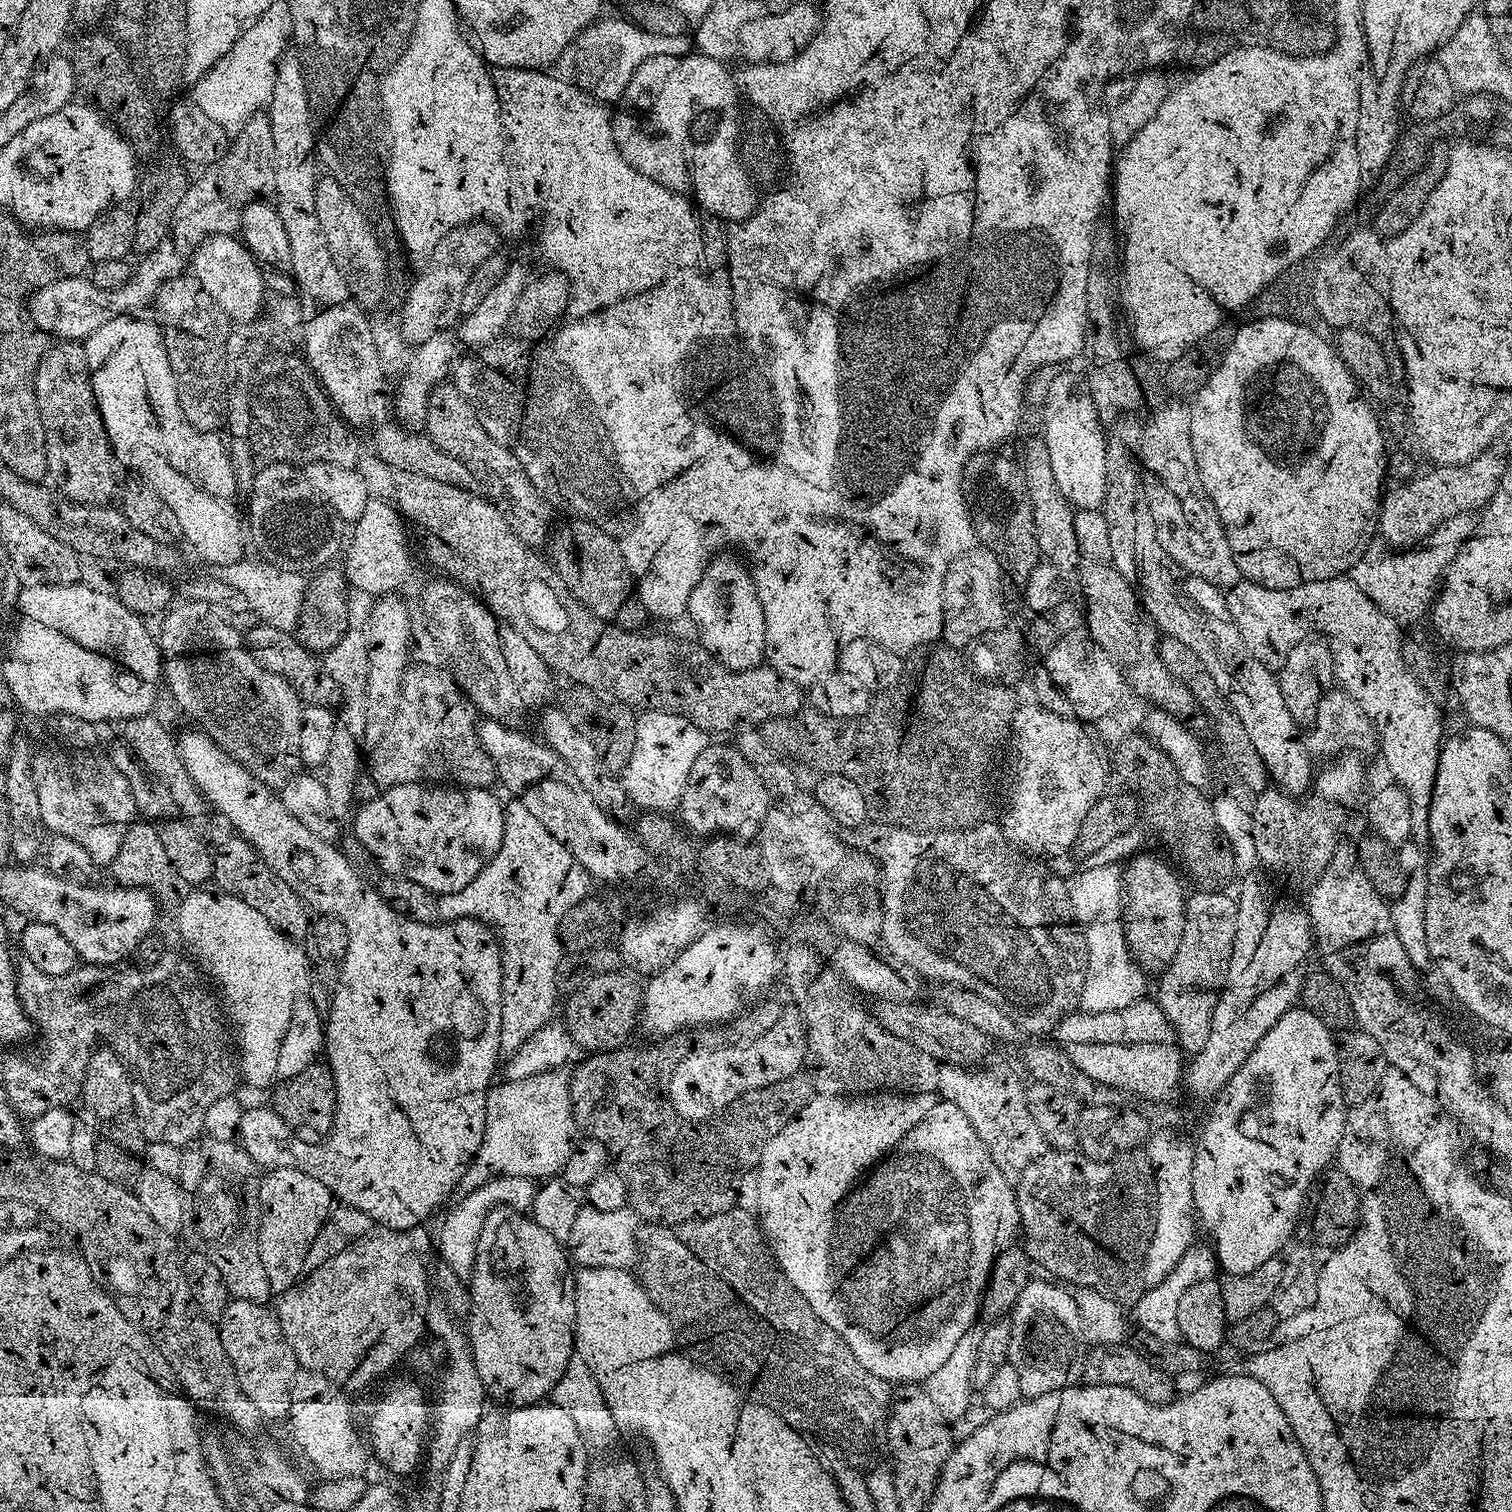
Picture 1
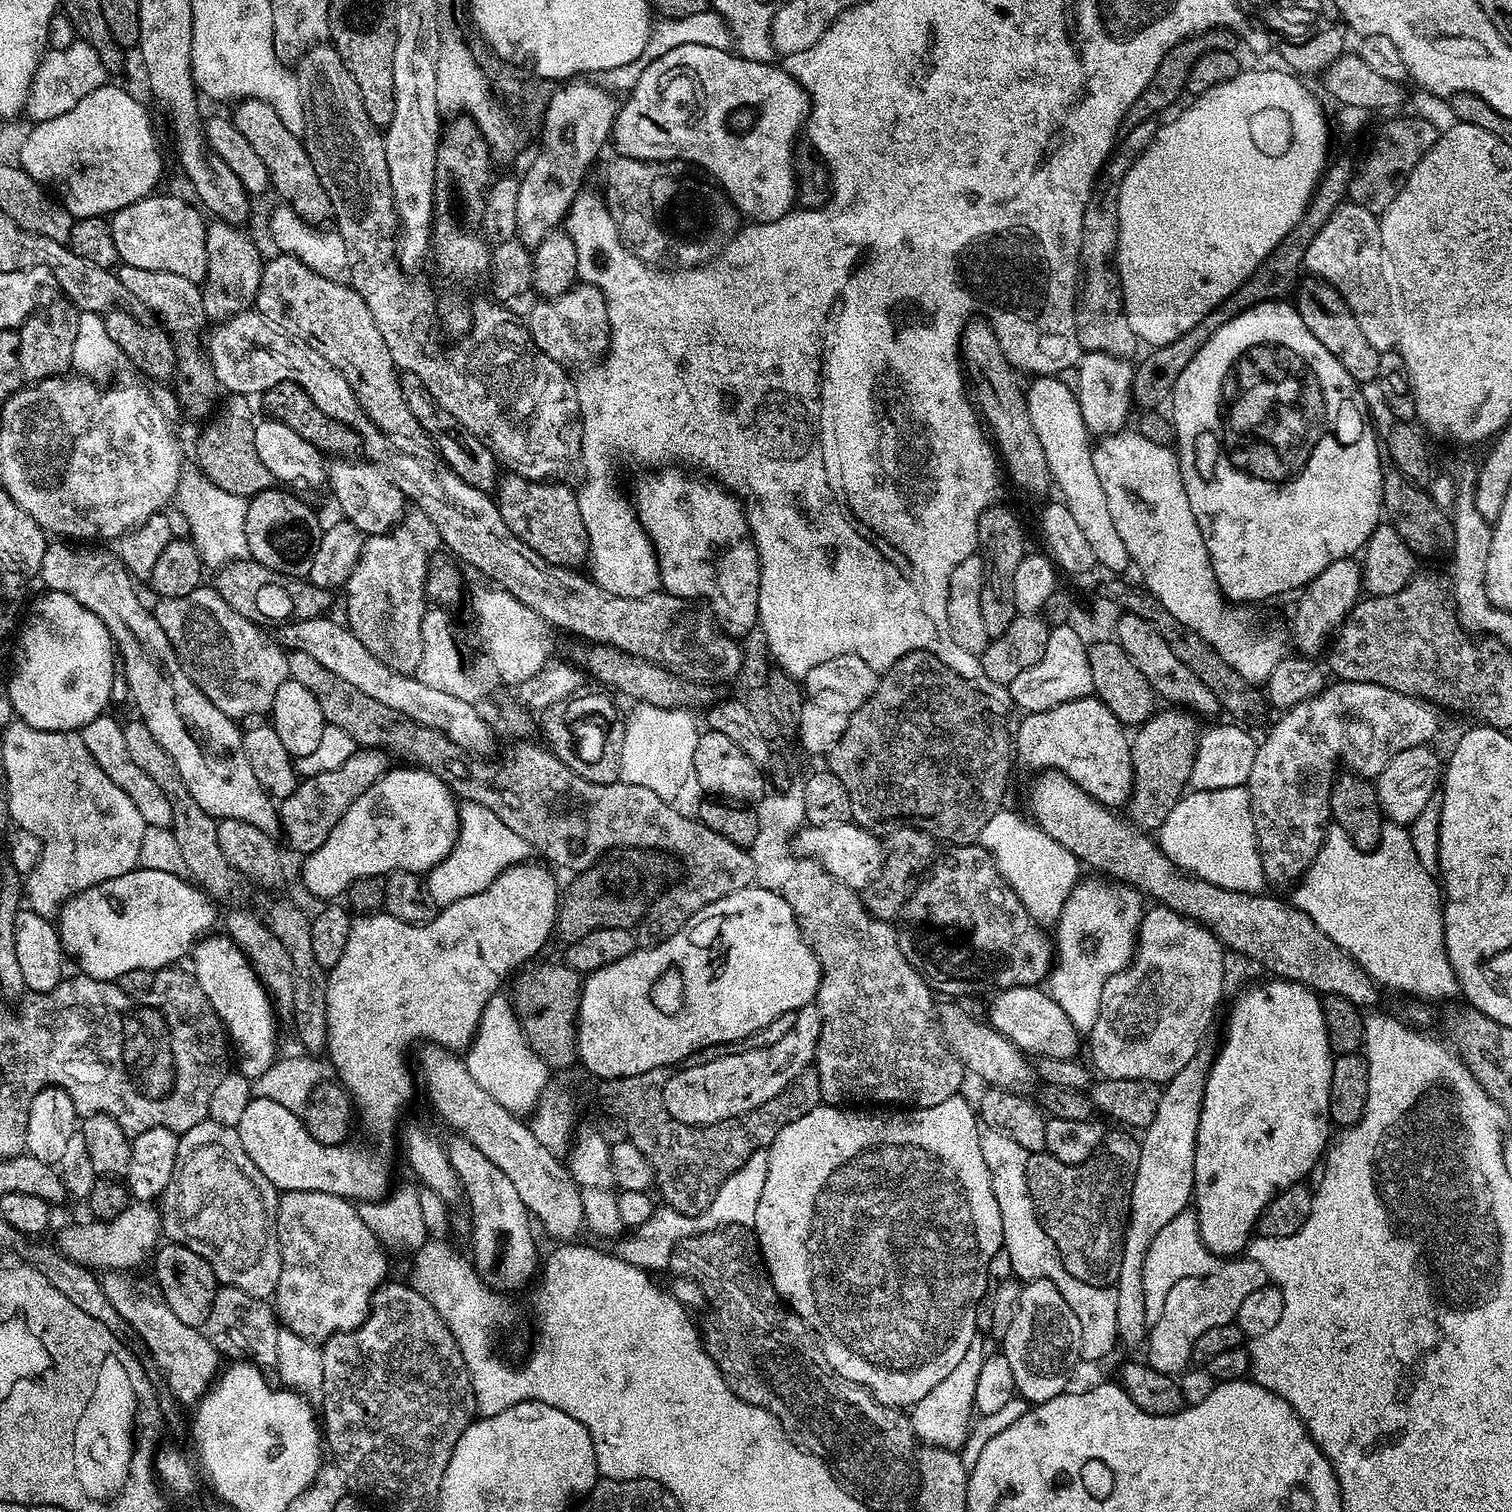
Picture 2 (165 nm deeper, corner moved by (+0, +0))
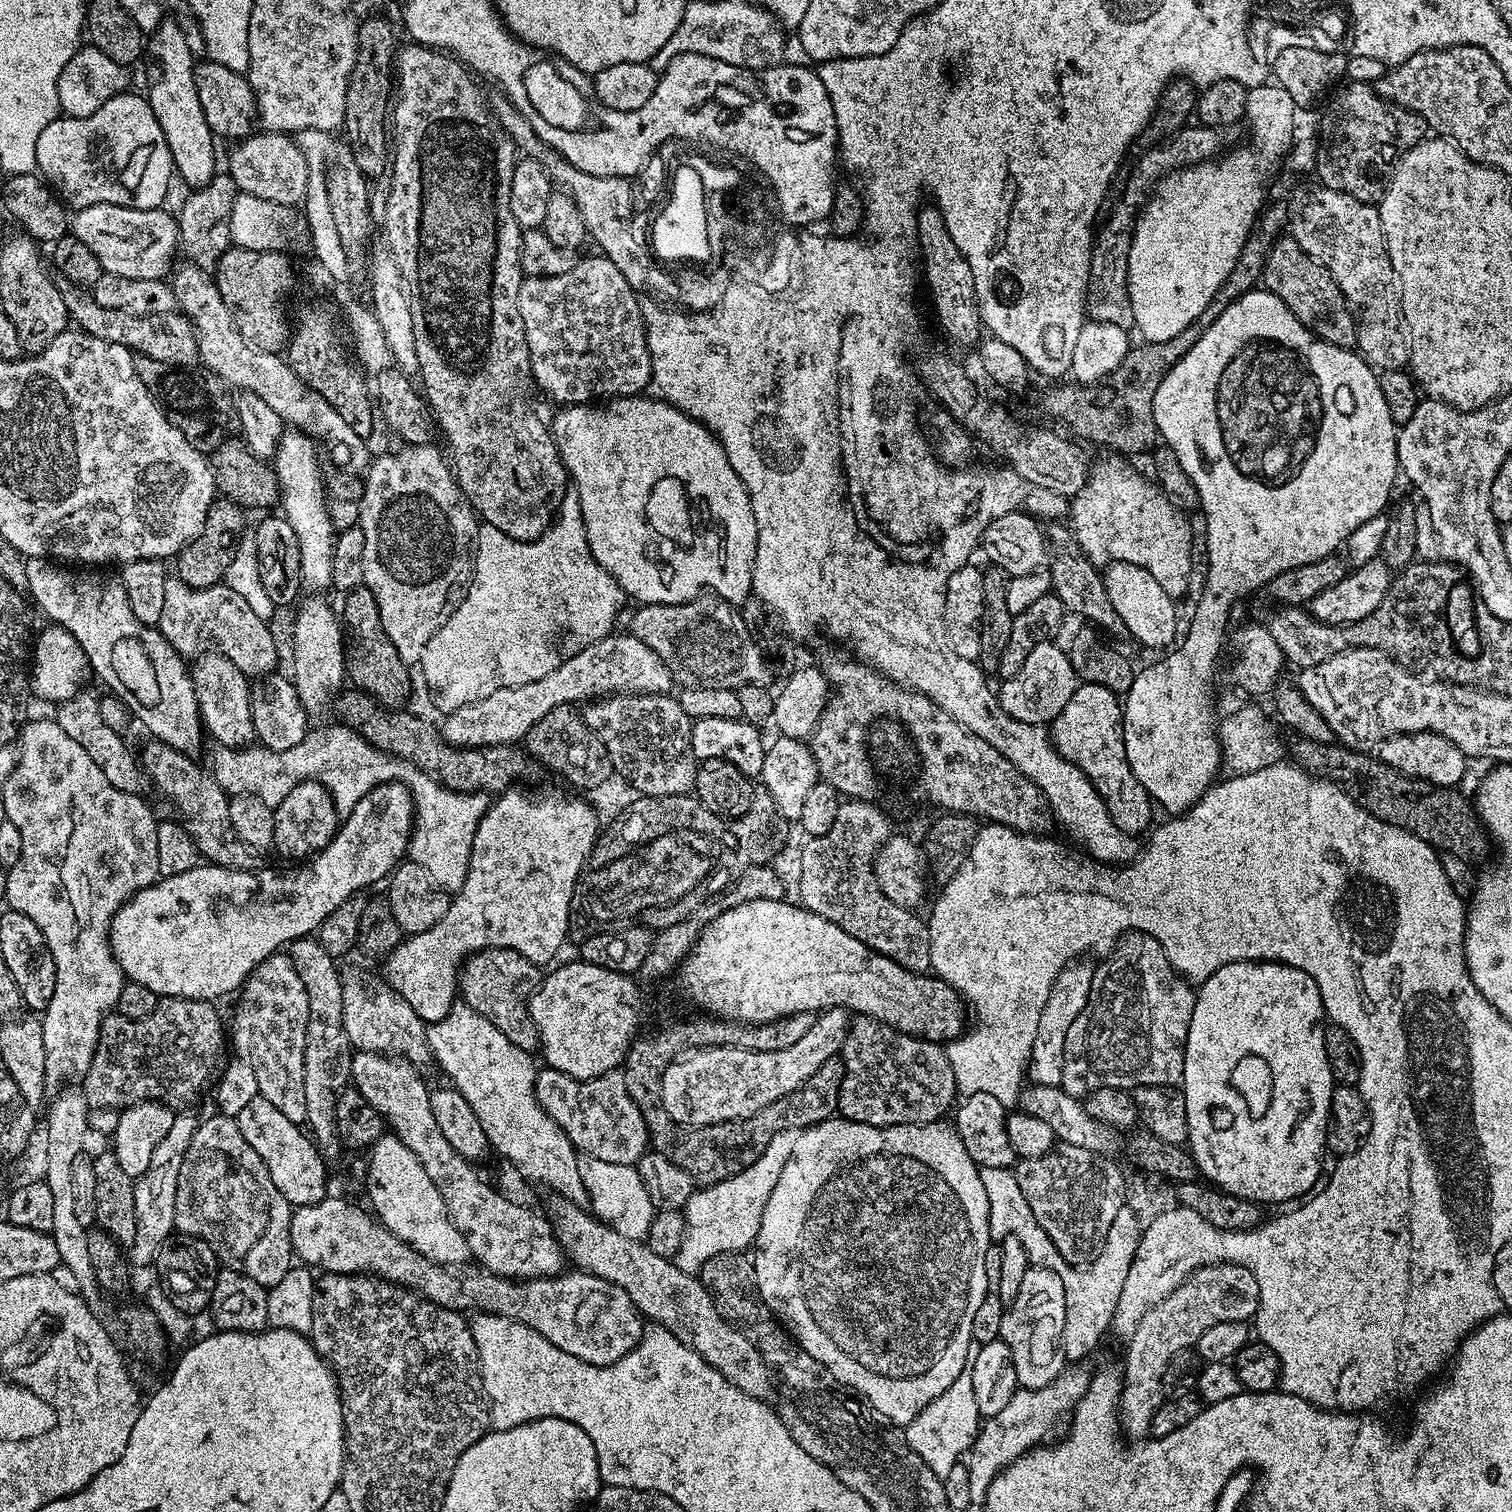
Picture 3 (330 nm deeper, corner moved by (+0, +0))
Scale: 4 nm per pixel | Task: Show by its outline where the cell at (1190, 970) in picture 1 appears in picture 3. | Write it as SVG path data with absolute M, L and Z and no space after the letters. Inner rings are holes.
M1135 930L1125 932L1124 935L1116 941L1116 947L1101 960L1104 961L1102 961L1100 965L1098 963L1095 965L1092 974L1090 998L1086 1002L1082 1014L1078 1014L1074 1026L1070 1026L1070 1030L1066 1034L1066 1046L1064 1047L1064 1057L1062 1058L1062 1078L1060 1079L1059 1087L1063 1088L1066 1094L1083 1098L1099 1088L1134 1090L1143 1084L1179 1085L1184 1079L1184 1043L1186 1042L1186 1034L1190 1028L1190 1014L1194 1012L1194 1002L1196 1001L1193 985L1185 980L1183 976L1176 973L1172 965L1168 963L1168 959L1160 943L1145 932Z

